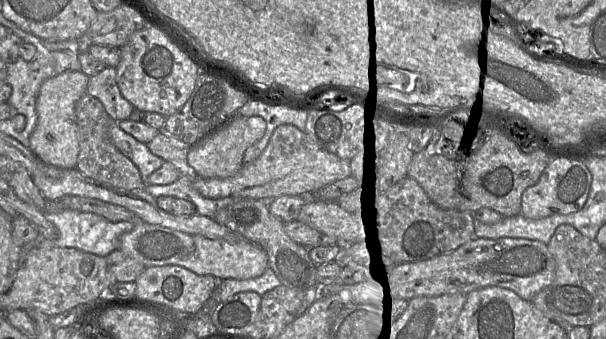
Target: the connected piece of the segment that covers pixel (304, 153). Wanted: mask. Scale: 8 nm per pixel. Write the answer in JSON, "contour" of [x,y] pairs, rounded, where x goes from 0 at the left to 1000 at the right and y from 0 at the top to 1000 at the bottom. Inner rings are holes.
{"contour":[[[480,366],[459,372],[442,428],[419,475],[401,484],[396,504],[376,525],[322,525],[318,555],[345,587],[386,581],[442,596],[465,575],[503,581],[553,534],[579,519],[578,472],[545,451]]]}

